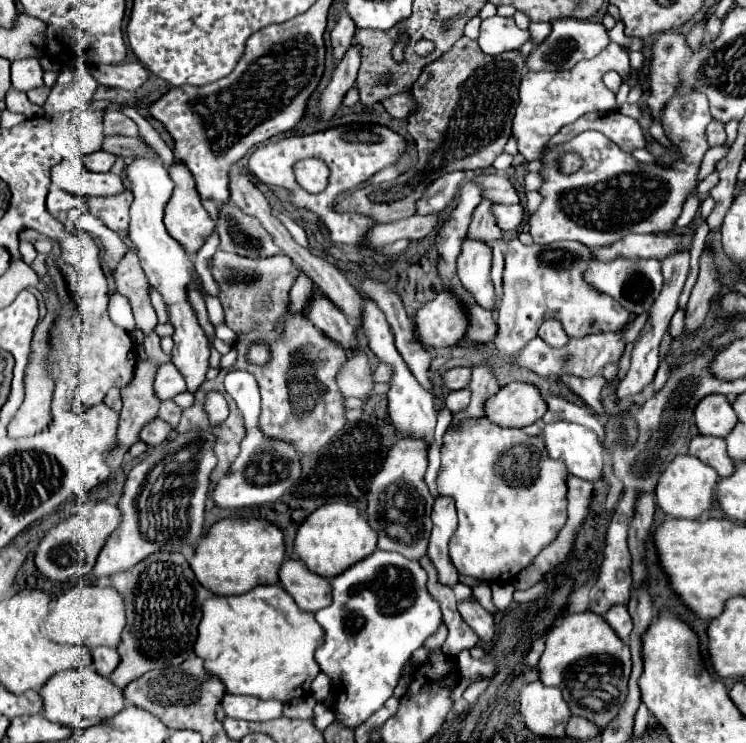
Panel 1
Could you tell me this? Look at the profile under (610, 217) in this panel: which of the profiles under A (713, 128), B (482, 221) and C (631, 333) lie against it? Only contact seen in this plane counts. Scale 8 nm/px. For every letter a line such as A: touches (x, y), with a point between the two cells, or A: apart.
A: touches (705, 133)
B: apart
C: apart

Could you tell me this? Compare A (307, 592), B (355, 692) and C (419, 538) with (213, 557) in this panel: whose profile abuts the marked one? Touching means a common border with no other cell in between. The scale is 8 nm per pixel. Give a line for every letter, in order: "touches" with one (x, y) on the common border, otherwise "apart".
A: touches (279, 568)
B: apart
C: apart

